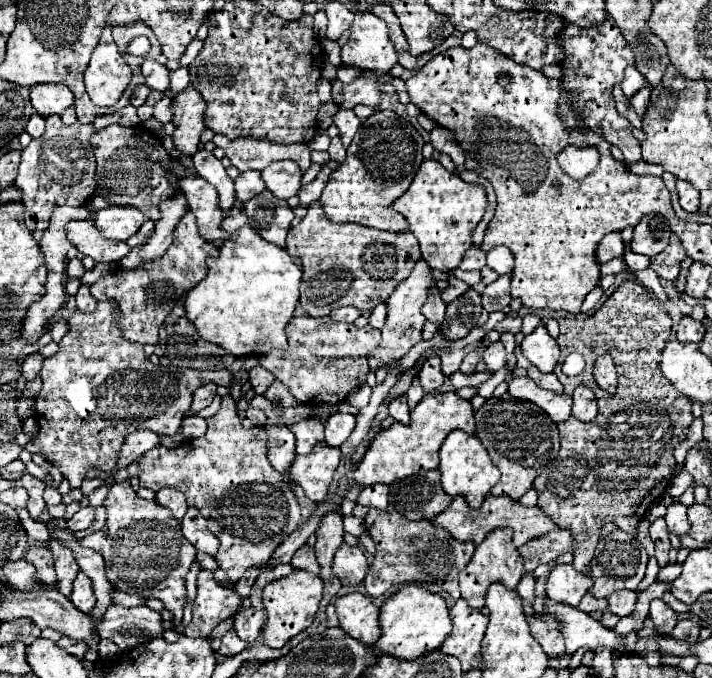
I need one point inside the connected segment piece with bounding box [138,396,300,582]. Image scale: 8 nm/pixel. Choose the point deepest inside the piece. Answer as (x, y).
(225, 474)

